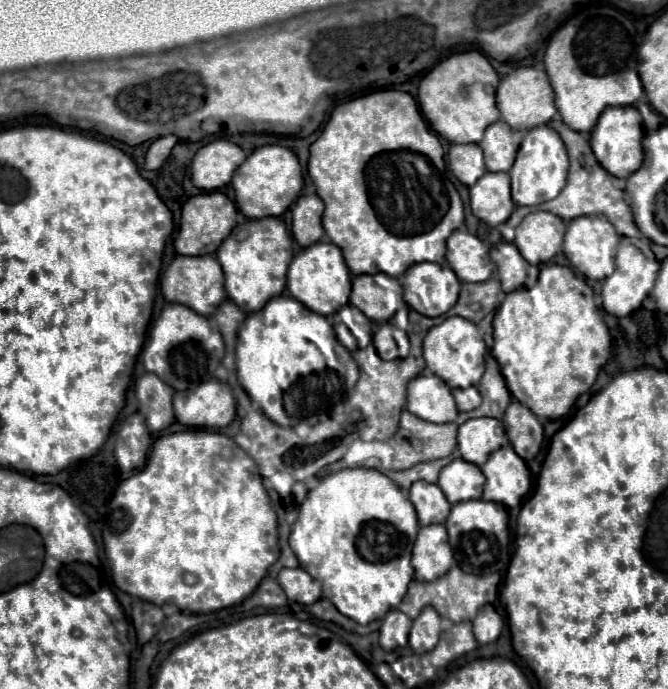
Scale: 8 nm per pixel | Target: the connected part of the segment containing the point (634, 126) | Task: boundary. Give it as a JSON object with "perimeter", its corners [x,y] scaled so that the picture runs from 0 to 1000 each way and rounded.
{"perimeter":[[[918,155],[900,164],[888,193],[885,193],[885,216],[894,234],[921,257],[942,257],[963,239],[963,181],[960,164],[951,155]]]}

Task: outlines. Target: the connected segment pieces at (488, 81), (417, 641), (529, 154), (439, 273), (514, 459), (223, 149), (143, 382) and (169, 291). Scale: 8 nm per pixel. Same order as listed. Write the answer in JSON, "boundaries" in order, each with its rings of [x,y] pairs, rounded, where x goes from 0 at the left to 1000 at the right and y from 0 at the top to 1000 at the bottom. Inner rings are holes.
{"boundaries":[[[[684,77],[651,94],[633,112],[627,123],[627,149],[645,184],[666,202],[672,202],[675,208],[717,208],[726,187],[747,173],[747,158],[741,152],[744,123],[747,109],[720,77]],[[690,129],[696,129],[696,138],[690,138],[687,144]]],[[[636,881],[624,898],[618,898],[618,913],[612,919],[612,936],[624,951],[645,945],[660,922],[660,896],[648,881]]],[[[819,181],[801,184],[786,193],[774,231],[762,248],[765,254],[765,283],[774,298],[807,298],[831,289],[849,263],[852,228],[840,199]]],[[[624,382],[606,396],[603,434],[624,454],[636,460],[657,460],[684,440],[687,419],[690,408],[672,385]]],[[[765,646],[744,652],[732,660],[732,669],[720,678],[729,692],[723,724],[771,736],[783,727],[795,707],[795,689],[780,663],[768,655]]],[[[322,202],[301,213],[286,239],[286,263],[304,277],[322,277],[346,266],[349,248],[367,234],[367,219],[340,202]]],[[[217,541],[202,559],[202,570],[208,579],[208,599],[217,602],[226,628],[244,626],[262,611],[256,588],[259,565],[253,565],[232,541]]],[[[265,370],[241,402],[241,422],[253,440],[271,440],[271,443],[289,448],[292,454],[301,454],[304,460],[316,460],[322,454],[325,443],[337,434],[334,411],[337,411],[334,390],[322,373],[316,373],[316,370],[304,370],[304,373]]]]}

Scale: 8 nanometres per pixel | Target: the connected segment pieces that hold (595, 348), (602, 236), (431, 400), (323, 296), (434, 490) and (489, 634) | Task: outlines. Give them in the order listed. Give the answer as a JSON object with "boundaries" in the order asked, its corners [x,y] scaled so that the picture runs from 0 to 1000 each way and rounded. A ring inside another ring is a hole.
{"boundaries":[[[[816,385],[798,419],[774,419],[757,428],[738,463],[738,492],[741,498],[735,509],[750,530],[765,573],[813,608],[837,608],[853,601],[864,576],[882,567],[915,512],[912,478],[898,450],[891,446],[888,419],[852,388],[840,385]]],[[[864,315],[849,327],[849,338],[844,341],[843,367],[858,385],[861,393],[876,399],[879,405],[906,405],[921,390],[921,367],[924,367],[927,341],[921,329],[906,315]]],[[[627,544],[612,553],[609,594],[645,614],[681,611],[687,599],[675,565],[651,544]]],[[[478,350],[442,370],[430,393],[430,419],[436,431],[451,437],[457,446],[478,457],[499,457],[507,446],[522,440],[525,425],[525,396],[516,385],[510,361],[499,353]]],[[[621,698],[612,713],[612,724],[621,733],[627,762],[645,762],[645,759],[666,759],[675,730],[669,727],[666,716],[651,701],[639,698]]],[[[726,878],[717,884],[711,901],[708,901],[708,922],[720,936],[729,936],[747,925],[753,913],[753,896],[744,890],[741,881]]]]}

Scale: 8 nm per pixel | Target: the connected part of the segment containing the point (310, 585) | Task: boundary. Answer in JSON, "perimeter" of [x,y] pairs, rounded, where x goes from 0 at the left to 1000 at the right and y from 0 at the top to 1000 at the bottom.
{"perimeter":[[[451,823],[421,826],[415,843],[424,852],[433,872],[442,872],[451,878],[466,878],[481,866],[481,846],[475,840],[463,837],[463,832]]]}

